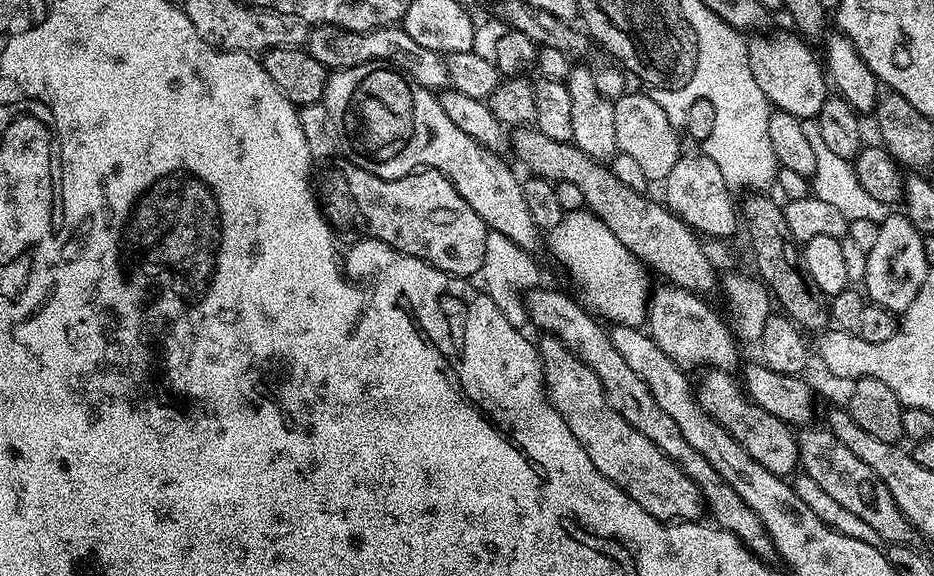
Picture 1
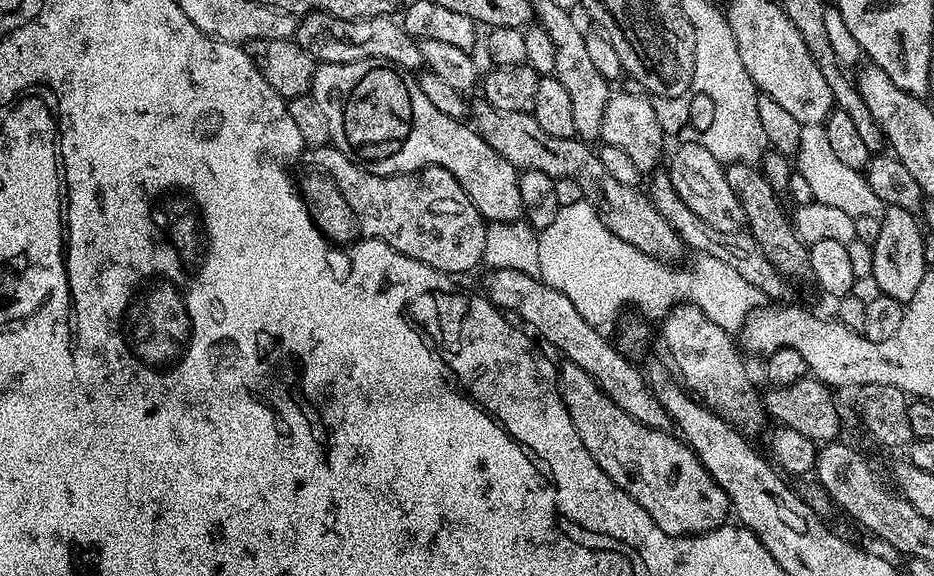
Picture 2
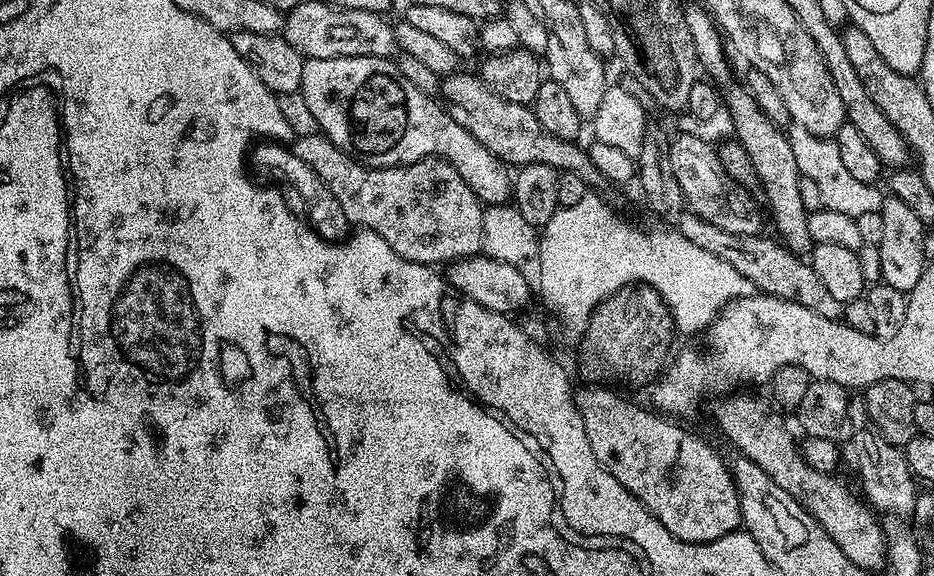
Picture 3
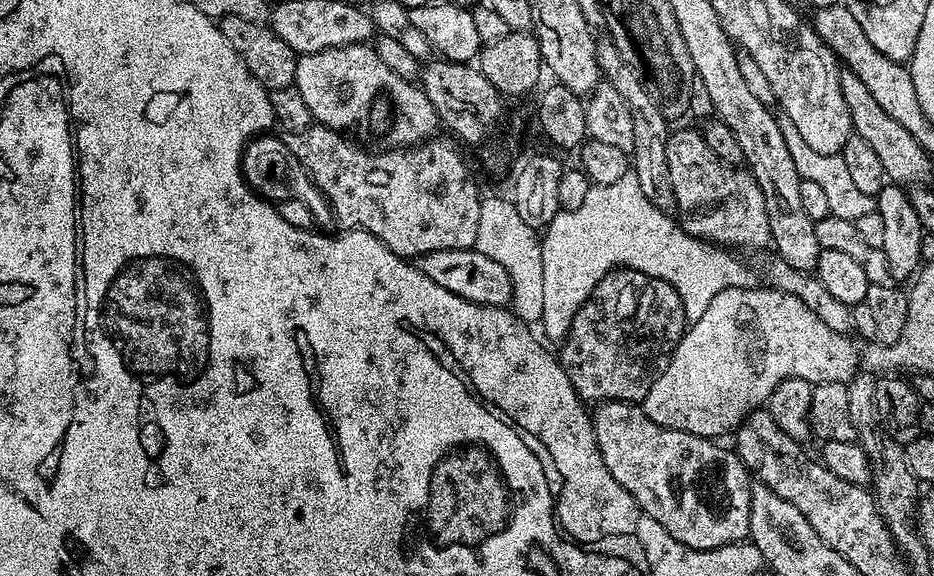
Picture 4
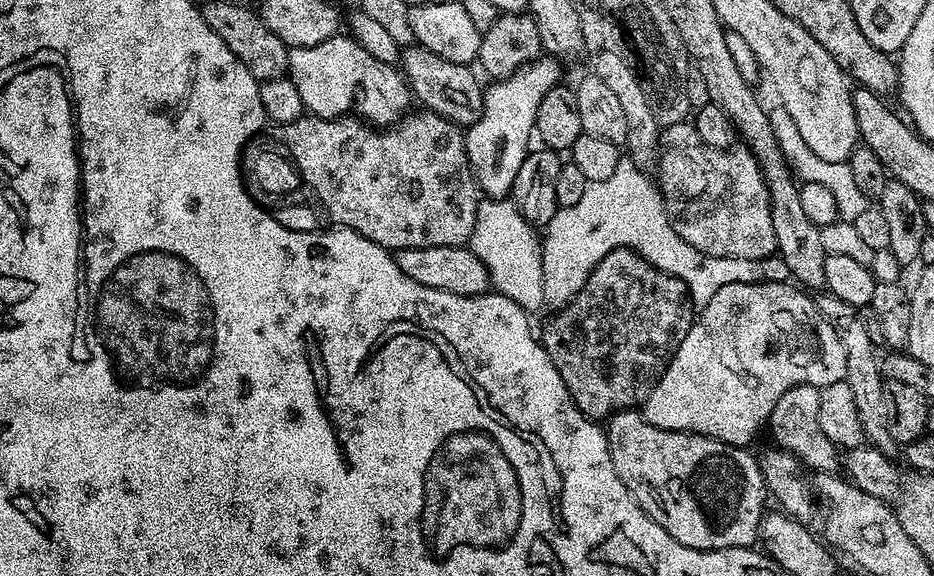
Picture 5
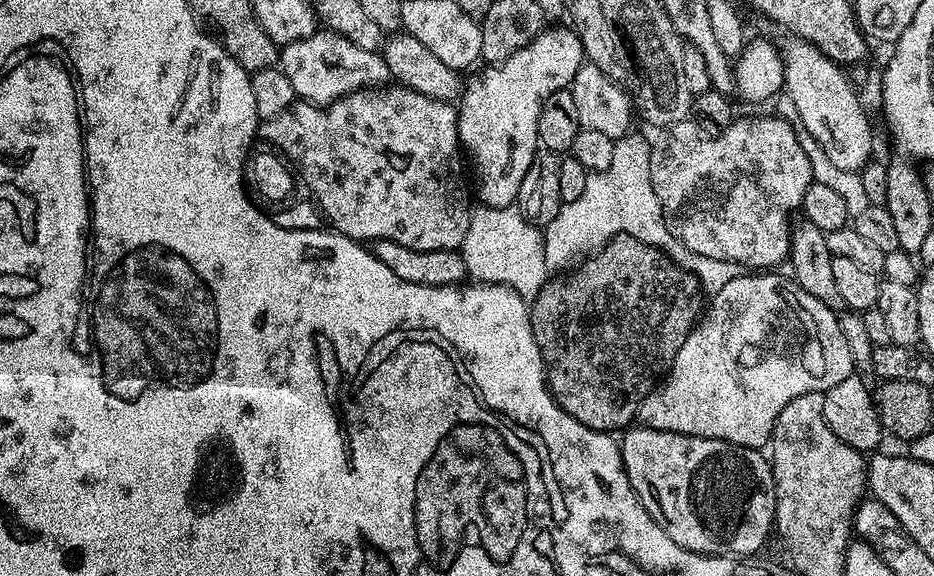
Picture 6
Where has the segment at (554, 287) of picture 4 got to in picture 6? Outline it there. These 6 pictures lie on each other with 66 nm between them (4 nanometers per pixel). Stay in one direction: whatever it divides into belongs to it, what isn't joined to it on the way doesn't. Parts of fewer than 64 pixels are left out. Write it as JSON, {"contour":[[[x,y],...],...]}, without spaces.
{"contour":[[[635,134],[621,136],[614,146],[614,158],[611,159],[610,166],[606,166],[606,170],[601,172],[589,172],[586,190],[582,190],[582,195],[575,202],[561,203],[555,218],[542,228],[549,273],[563,273],[579,265],[585,257],[603,248],[616,236],[629,236],[659,248],[675,264],[681,264],[699,280],[705,293],[722,290],[726,282],[734,282],[734,278],[742,275],[739,264],[694,254],[686,250],[686,246],[682,246],[682,242],[678,242],[674,234],[670,234],[666,218],[662,214],[662,206],[658,202],[658,194],[654,194],[654,186],[650,182],[651,153],[647,139],[644,141]]]}

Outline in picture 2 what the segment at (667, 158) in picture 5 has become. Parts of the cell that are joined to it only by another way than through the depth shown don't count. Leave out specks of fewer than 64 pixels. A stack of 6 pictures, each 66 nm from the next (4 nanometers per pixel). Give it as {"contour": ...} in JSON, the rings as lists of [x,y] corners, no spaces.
{"contour":[[[703,142],[682,145],[673,154],[672,165],[666,168],[674,190],[678,190],[682,202],[686,202],[686,206],[690,206],[698,218],[710,222],[710,226],[718,230],[738,232],[745,227],[742,202],[738,202],[738,194],[730,190],[730,182],[726,182],[724,170],[725,165],[716,160],[710,150],[706,150]]]}

